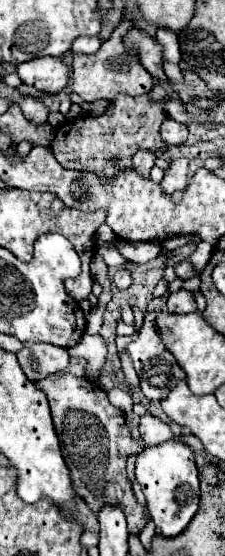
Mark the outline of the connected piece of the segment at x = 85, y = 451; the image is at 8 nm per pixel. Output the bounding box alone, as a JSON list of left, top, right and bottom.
[35,372,149,536]

